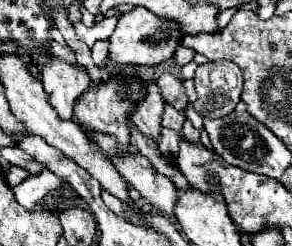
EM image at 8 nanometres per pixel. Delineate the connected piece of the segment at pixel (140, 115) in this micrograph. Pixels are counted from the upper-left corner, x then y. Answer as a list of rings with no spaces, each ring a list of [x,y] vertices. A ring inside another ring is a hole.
[[[147,83],[145,99],[137,105],[133,113],[133,123],[137,125],[141,135],[155,141],[155,145],[159,145],[161,137],[161,111],[163,111],[163,99],[159,87],[155,83]]]

